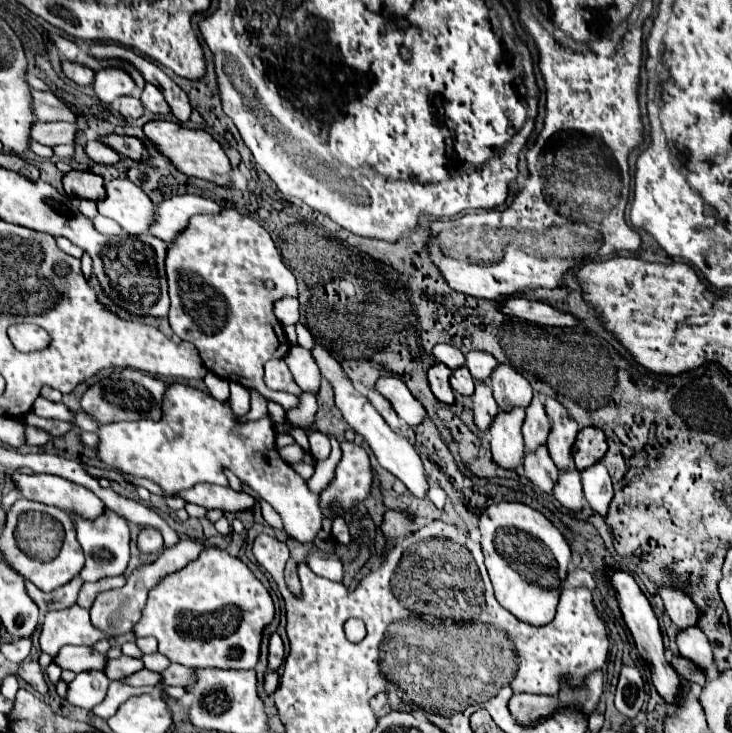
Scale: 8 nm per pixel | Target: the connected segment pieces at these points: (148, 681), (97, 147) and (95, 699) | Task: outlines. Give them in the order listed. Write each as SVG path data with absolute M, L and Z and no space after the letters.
M142 669L142 671L134 673L132 677L126 677L124 681L130 685L158 685L162 681L162 675L156 671L150 671L150 669Z
M100 139L88 141L86 153L88 153L88 157L90 157L92 161L104 163L104 165L116 165L116 163L122 159L122 155L120 155L118 151L114 151L110 145L106 145L106 143L100 141Z
M82 671L76 675L74 681L70 681L66 699L76 707L94 709L98 703L104 701L108 685L110 679L104 671Z

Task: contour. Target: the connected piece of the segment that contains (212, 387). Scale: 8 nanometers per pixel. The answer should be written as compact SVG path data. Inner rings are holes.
M208 373L208 375L204 377L204 383L206 383L210 395L216 397L218 401L226 401L226 399L229 399L230 391L228 380L222 377L216 377L214 373Z

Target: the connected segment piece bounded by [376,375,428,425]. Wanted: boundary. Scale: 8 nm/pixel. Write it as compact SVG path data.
M384 375L376 381L376 389L386 399L390 399L398 417L402 417L408 425L420 425L428 419L428 413L426 413L424 405L410 393L410 389L406 387L406 383L400 377Z

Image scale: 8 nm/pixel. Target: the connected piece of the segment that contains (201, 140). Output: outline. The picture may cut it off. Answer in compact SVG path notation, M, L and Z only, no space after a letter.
M156 119L156 121L148 121L144 125L144 133L150 141L154 141L162 153L166 157L170 157L170 161L174 165L178 165L178 171L182 171L184 175L192 175L192 177L200 177L206 181L212 181L216 185L230 185L230 161L226 157L226 153L222 151L220 143L206 131L202 129L188 129L182 127L180 123L174 121L164 121L164 119Z

